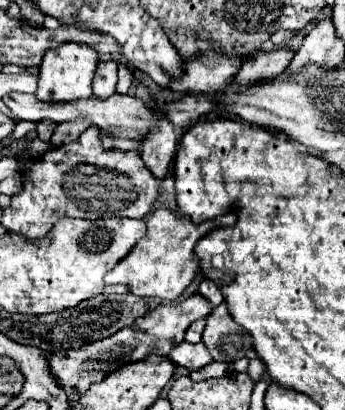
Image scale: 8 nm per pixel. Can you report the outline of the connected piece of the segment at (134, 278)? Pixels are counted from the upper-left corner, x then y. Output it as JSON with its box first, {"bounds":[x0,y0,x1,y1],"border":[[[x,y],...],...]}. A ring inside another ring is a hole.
{"bounds":[104,210,236,300],"border":[[[156,210],[146,218],[148,232],[146,236],[122,258],[106,276],[104,282],[108,284],[126,284],[134,296],[140,298],[162,298],[162,300],[176,300],[186,286],[194,280],[198,270],[198,260],[194,258],[194,244],[208,234],[208,230],[218,226],[232,226],[236,222],[236,214],[224,214],[218,220],[192,224],[190,218],[178,216],[170,210]]]}

